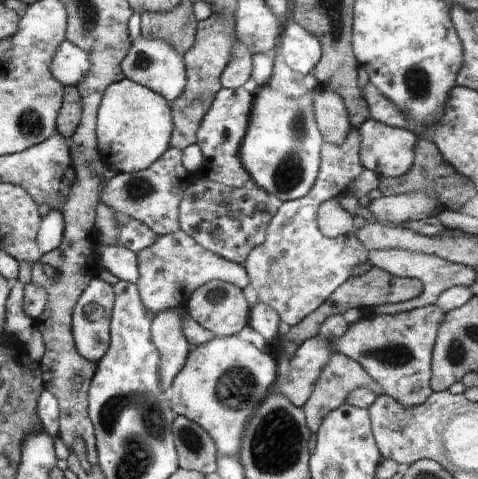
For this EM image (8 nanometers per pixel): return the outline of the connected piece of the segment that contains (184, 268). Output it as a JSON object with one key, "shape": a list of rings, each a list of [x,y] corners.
{"shape":[[[178,229],[174,233],[158,236],[158,239],[142,251],[137,253],[140,279],[136,281],[139,287],[140,297],[144,299],[144,307],[148,313],[152,313],[154,319],[160,311],[168,309],[184,309],[186,313],[182,315],[182,333],[188,341],[190,351],[196,349],[198,345],[208,343],[215,335],[202,325],[198,325],[187,312],[187,303],[191,293],[201,285],[212,280],[225,281],[243,290],[249,285],[250,279],[243,265],[232,263],[222,259],[212,251],[206,251],[204,247],[198,245],[190,235]]]}

